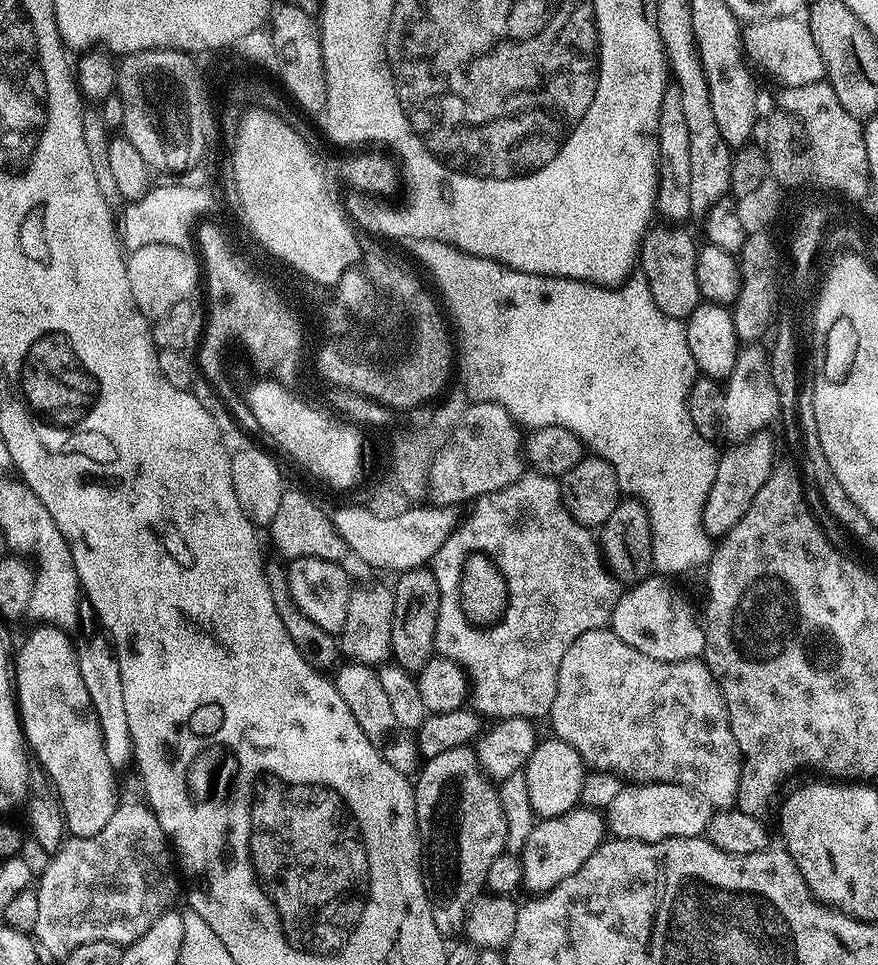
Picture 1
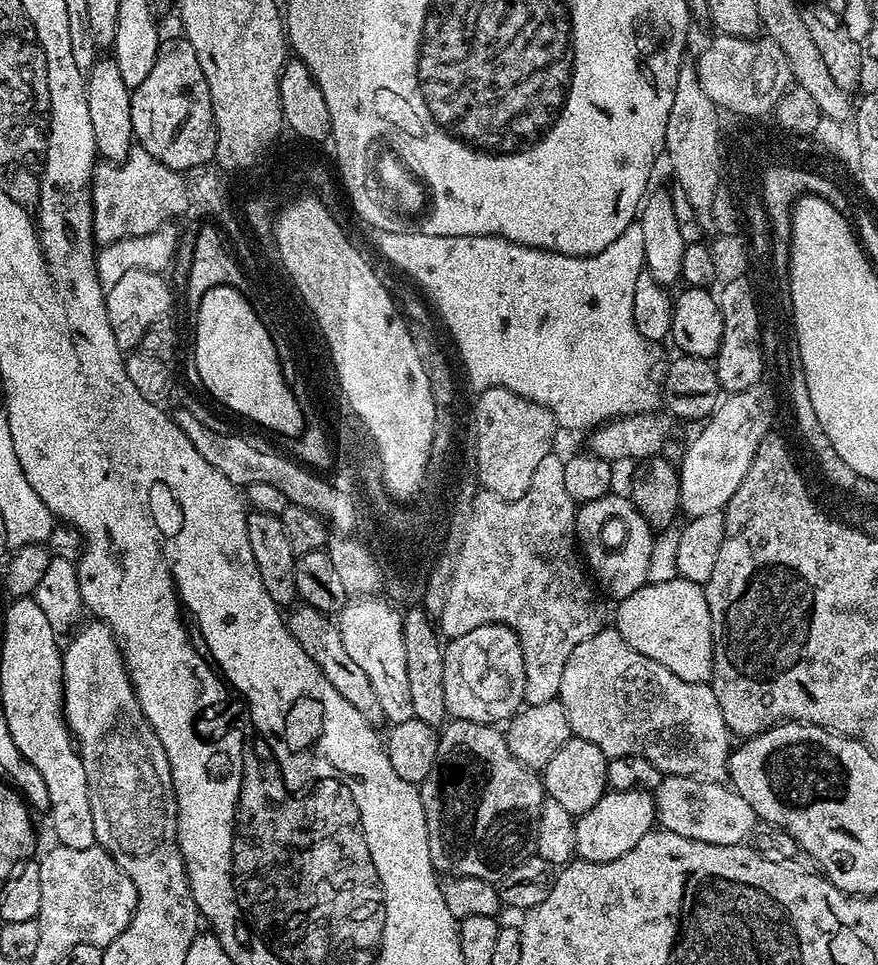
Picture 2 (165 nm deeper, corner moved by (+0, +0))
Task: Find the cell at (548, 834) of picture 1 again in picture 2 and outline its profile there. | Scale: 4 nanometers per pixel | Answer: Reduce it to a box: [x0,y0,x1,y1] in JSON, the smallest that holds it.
[575,788,656,862]

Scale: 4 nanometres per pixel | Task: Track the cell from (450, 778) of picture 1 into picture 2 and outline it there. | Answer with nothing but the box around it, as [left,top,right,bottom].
[419,719,546,881]

